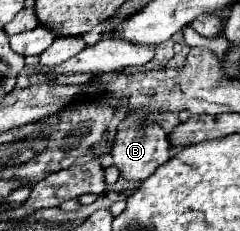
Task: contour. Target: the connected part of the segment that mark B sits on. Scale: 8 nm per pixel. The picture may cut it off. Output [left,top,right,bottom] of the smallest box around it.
[110,119,170,185]

